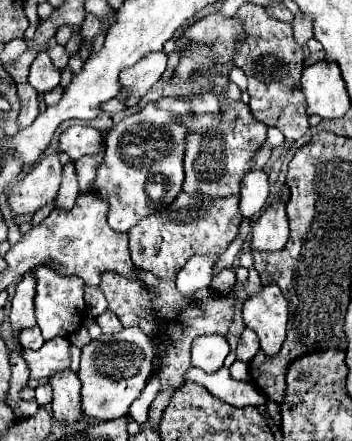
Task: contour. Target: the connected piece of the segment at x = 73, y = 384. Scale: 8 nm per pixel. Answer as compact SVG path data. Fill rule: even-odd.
M58 371L50 377L50 385L54 389L52 395L52 413L58 421L74 423L80 419L80 379L74 371Z

